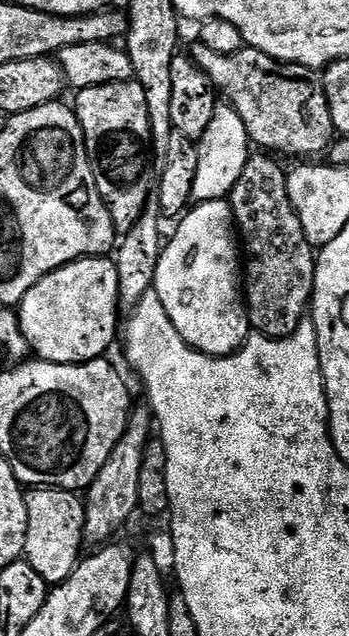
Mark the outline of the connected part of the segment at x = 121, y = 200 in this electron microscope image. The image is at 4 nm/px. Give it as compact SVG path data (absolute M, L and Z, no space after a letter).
M134 81L106 83L80 91L74 97L73 110L83 130L95 184L109 209L116 232L125 233L133 229L153 191L153 175L147 172L153 151L149 146L152 138L145 89Z

